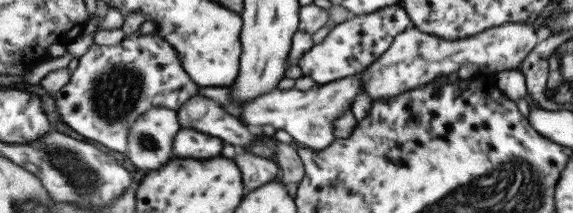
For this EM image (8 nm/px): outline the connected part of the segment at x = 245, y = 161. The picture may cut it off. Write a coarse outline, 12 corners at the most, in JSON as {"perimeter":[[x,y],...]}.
{"perimeter":[[242,153],[236,163],[246,175],[250,193],[274,182],[279,165],[252,153]]}

